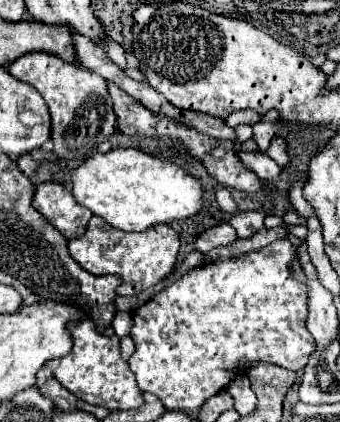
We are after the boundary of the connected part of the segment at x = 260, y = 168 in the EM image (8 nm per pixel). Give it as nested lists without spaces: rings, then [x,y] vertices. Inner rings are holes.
[[[254,151],[254,153],[238,153],[240,161],[250,169],[254,171],[262,181],[274,181],[280,177],[282,169],[276,165],[276,161],[272,161],[268,155],[260,153],[260,151]]]

